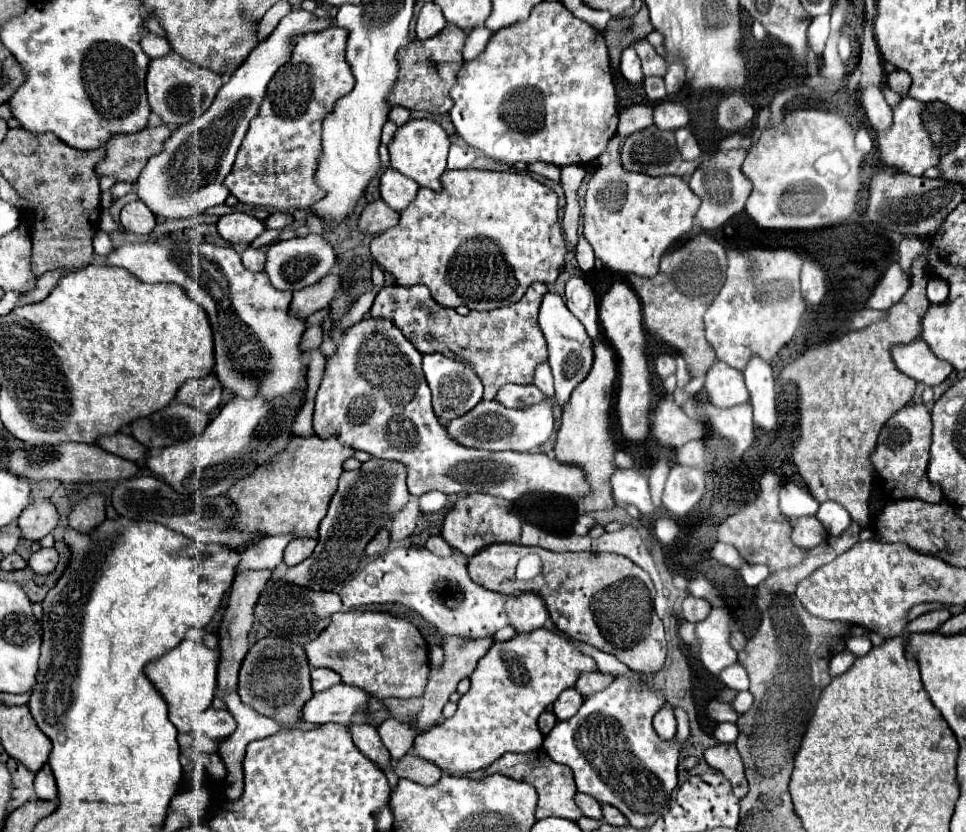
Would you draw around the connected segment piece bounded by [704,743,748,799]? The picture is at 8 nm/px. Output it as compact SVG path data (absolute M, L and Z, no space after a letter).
M732 743L714 745L714 747L704 751L704 759L710 767L720 771L732 783L732 791L738 799L742 799L748 793L748 781L744 775L744 765L742 765L742 759L736 751L736 745L732 745Z

